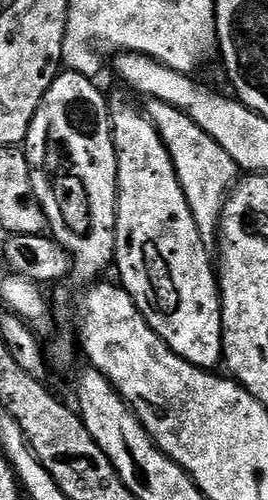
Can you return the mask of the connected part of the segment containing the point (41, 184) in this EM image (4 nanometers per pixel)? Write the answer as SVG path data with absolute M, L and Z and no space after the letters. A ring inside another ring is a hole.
M70 71L60 72L59 76L53 79L53 83L49 87L49 91L45 95L45 99L39 104L39 110L33 115L33 123L29 123L29 131L27 132L27 140L25 142L25 152L28 158L34 159L33 168L31 170L31 190L35 192L35 199L39 202L40 209L43 210L43 215L46 224L49 226L50 236L55 238L56 243L65 252L70 253L73 258L73 273L74 276L79 276L81 280L91 283L96 280L98 273L103 273L114 262L115 259L115 204L119 198L119 180L117 179L117 153L115 152L115 144L111 142L111 115L109 112L109 101L99 94L99 89L95 86L96 82L92 78L73 73ZM59 137L63 137L63 174L59 178L50 177L47 174L46 157L55 149L55 144L58 143Z

